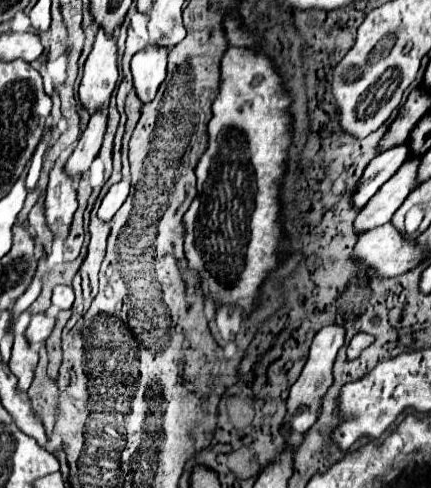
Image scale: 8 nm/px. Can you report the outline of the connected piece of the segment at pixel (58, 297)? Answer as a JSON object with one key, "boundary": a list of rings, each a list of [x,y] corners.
{"boundary":[[[57,285],[53,289],[53,305],[57,309],[71,309],[71,305],[73,305],[73,287]]]}

